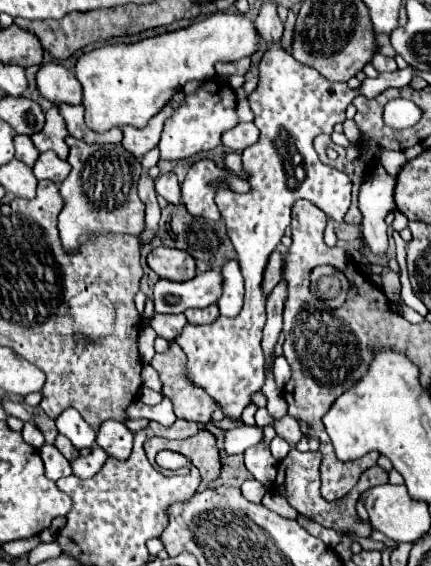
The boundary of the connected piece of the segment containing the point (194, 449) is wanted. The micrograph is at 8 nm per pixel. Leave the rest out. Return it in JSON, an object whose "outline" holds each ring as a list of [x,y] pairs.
{"outline":[[[200,430],[196,436],[184,438],[184,440],[164,440],[164,438],[152,436],[144,442],[144,450],[150,462],[154,462],[156,452],[160,450],[172,450],[172,452],[184,454],[200,470],[204,484],[214,482],[220,474],[218,446],[214,436],[208,430]]]}

